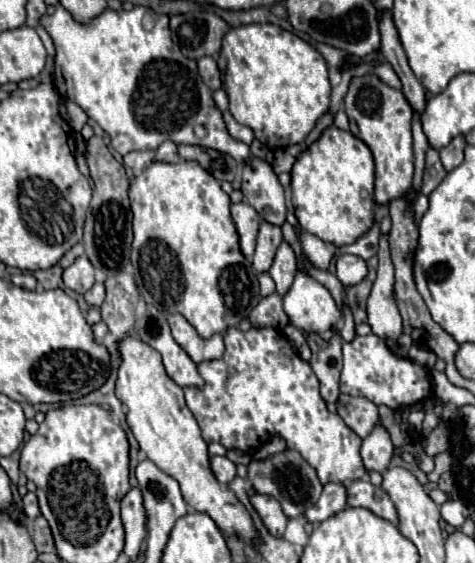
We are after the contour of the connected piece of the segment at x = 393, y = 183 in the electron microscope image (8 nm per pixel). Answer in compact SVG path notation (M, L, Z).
M371 70L365 76L351 78L349 92L343 102L351 122L351 134L361 138L371 148L375 158L375 202L385 204L403 196L411 188L413 180L413 110L409 108L401 90L387 86Z

